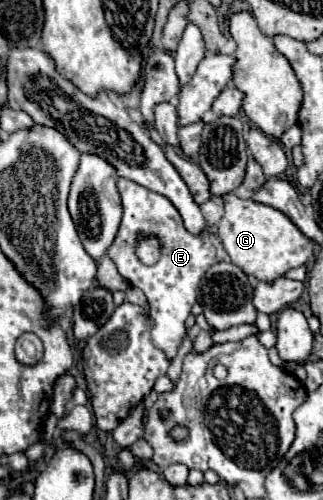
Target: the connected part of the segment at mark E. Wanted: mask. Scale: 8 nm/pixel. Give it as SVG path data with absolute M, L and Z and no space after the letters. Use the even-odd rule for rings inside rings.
M118 177L118 193L122 199L122 223L114 243L108 249L108 257L116 263L120 275L134 287L142 289L148 297L149 317L152 321L152 343L162 349L172 361L178 353L182 337L186 335L184 321L196 303L198 283L204 273L218 263L216 247L210 241L210 233L194 235L184 227L184 221L176 207L160 193L154 193L134 181ZM136 235L152 235L160 241L160 259L154 265L142 265L136 257Z

